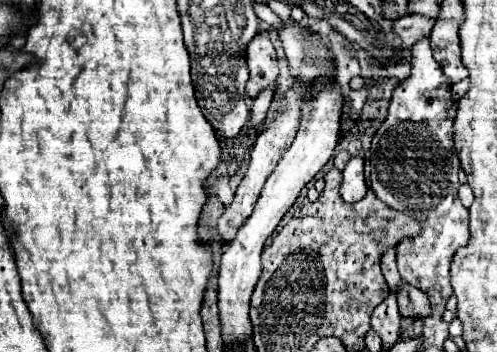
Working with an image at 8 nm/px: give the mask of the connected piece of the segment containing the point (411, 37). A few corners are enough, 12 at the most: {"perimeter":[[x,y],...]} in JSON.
{"perimeter":[[404,16],[394,22],[402,48],[430,38],[434,20]]}

